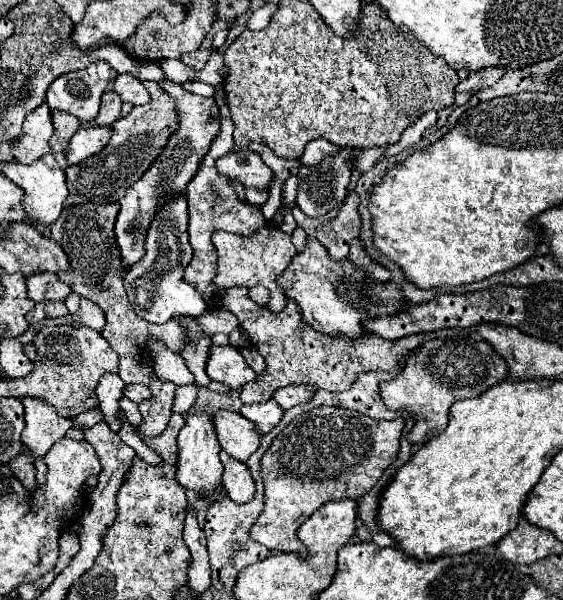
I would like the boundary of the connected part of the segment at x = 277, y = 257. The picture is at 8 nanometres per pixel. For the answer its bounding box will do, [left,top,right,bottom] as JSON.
[213,221,295,313]

